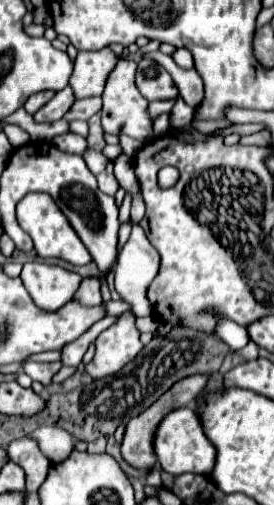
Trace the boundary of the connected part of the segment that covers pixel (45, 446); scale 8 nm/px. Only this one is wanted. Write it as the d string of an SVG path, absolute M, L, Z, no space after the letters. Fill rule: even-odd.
M55 426L37 428L35 432L31 432L31 438L35 438L39 442L39 448L43 454L51 456L53 464L63 462L73 450L73 438Z

